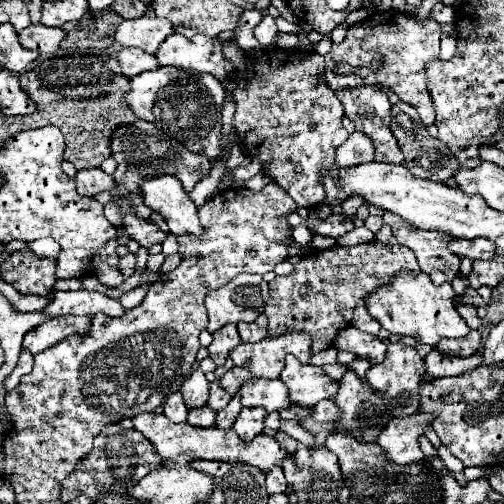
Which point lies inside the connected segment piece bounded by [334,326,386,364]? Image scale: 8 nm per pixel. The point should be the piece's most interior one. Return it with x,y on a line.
349,339

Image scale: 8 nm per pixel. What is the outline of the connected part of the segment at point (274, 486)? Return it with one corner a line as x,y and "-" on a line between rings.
280,466
272,468
272,472
266,474
266,488
268,488
268,494
278,494
278,492
286,492
286,478
284,478
284,472

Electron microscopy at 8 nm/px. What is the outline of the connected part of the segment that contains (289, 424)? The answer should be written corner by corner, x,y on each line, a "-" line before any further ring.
282,420
282,422
280,422
280,430
282,430
282,432
286,432
288,436
292,436
294,440
298,440
298,442
306,444
308,448
316,446
316,442
314,442
312,434
310,434
310,432
306,432
306,430
302,430
302,426
300,426
300,422
298,422
298,420

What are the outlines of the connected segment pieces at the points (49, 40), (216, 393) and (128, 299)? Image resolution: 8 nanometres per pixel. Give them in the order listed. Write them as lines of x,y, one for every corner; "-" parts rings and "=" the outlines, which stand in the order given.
30,24
18,34
18,42
28,48
36,50
40,54
52,54
58,50
60,40
64,38
62,28
46,28
42,24
=
214,380
214,382
210,384
210,398
208,398
206,406
208,406
208,408
214,408
214,412
220,412
222,408
226,408
228,402
230,402
230,394
226,394
226,392
220,388
218,380
=
134,288
134,290
130,290
130,292
126,292
122,298
120,298
120,304
126,308
126,310
130,310
130,308
134,308
134,306
138,306
140,304
140,300
146,296
146,292
148,292
148,288

